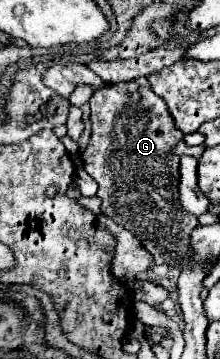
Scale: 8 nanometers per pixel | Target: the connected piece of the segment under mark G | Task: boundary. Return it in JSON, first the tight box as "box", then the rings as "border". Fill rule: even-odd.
{"box":[80,78,198,268],"border":[[[136,78],[118,84],[106,84],[104,88],[96,90],[90,98],[90,122],[92,122],[92,136],[88,148],[80,154],[84,162],[84,170],[98,182],[98,198],[100,210],[104,216],[112,218],[116,224],[130,230],[146,248],[156,264],[168,264],[182,268],[184,260],[192,256],[190,234],[198,226],[196,216],[186,212],[178,200],[178,156],[172,154],[172,146],[184,138],[184,134],[174,126],[174,120],[164,104],[158,98],[148,80]]]}

